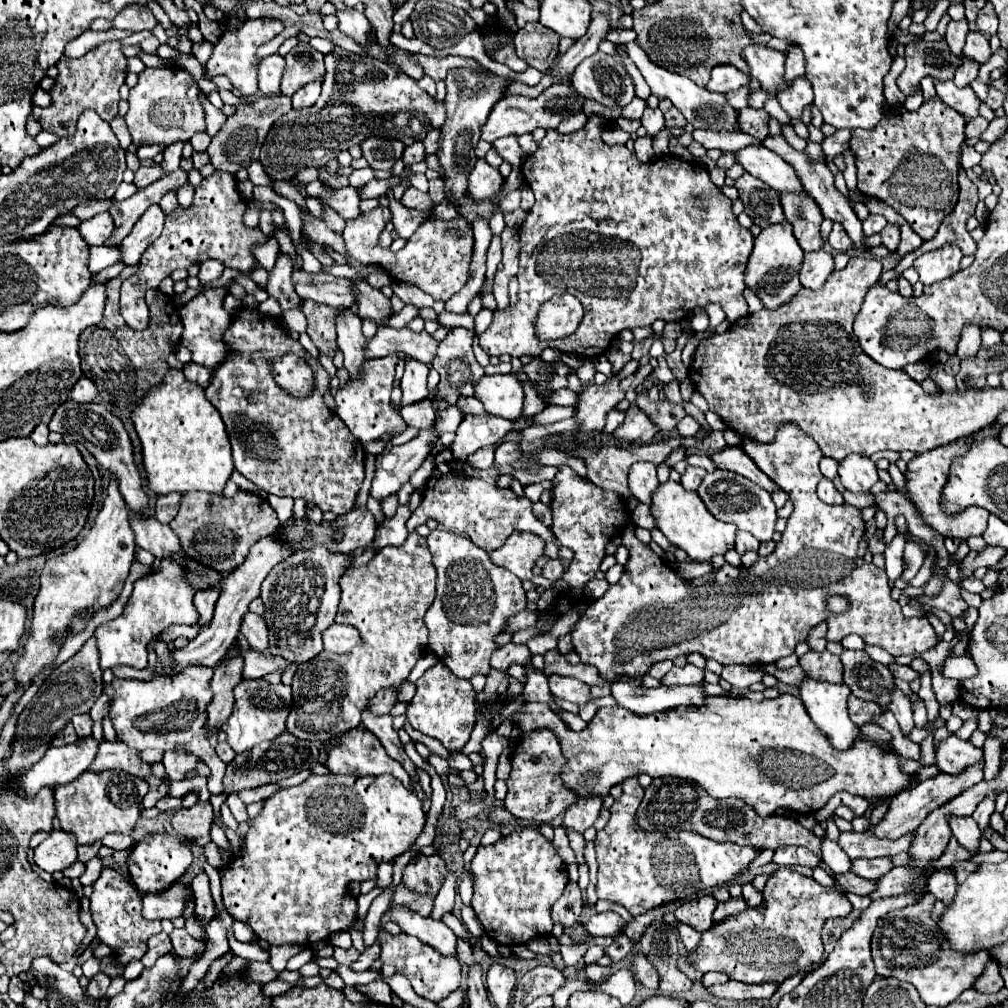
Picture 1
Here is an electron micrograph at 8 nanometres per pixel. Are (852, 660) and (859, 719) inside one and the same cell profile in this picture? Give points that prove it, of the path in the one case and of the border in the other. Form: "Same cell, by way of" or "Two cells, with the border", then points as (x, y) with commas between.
Two cells, with the border (851, 694), (858, 698), (878, 701), (884, 708), (886, 708)

